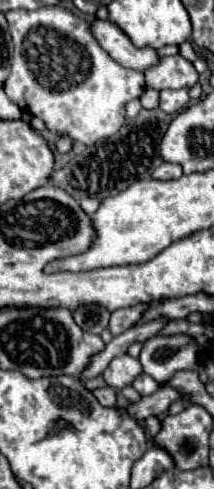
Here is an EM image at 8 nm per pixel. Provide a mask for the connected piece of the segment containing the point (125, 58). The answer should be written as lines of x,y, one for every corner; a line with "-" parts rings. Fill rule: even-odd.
96,19
92,23
92,33
94,33
96,41
100,43
100,47
114,61
118,61
124,67
146,71
146,69
154,67
160,61
156,49
152,49
152,47
142,47
142,49
134,47
132,41
128,41
128,37
124,37
124,33
120,33
120,29
116,29
116,25
112,25
110,21

